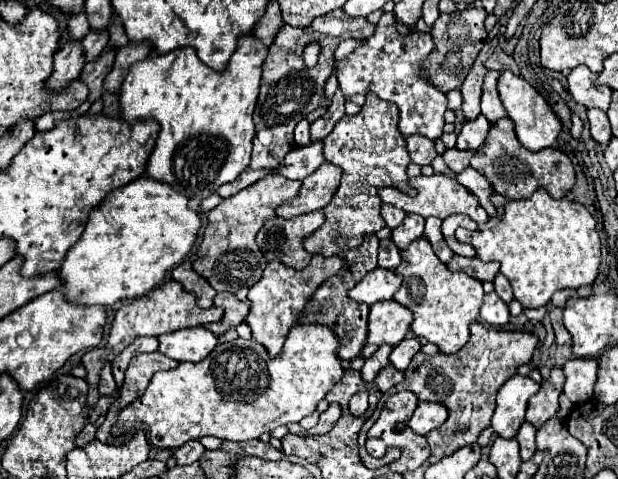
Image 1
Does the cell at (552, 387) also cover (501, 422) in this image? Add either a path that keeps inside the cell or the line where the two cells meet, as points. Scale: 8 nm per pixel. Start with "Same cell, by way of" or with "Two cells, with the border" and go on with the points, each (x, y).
Two cells, with the border (525, 421), (525, 413), (528, 405), (528, 400), (540, 389), (539, 383)

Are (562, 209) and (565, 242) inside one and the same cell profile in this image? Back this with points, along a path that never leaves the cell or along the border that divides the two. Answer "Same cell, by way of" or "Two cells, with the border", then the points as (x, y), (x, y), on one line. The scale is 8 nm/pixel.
Same cell, by way of (571, 225)

